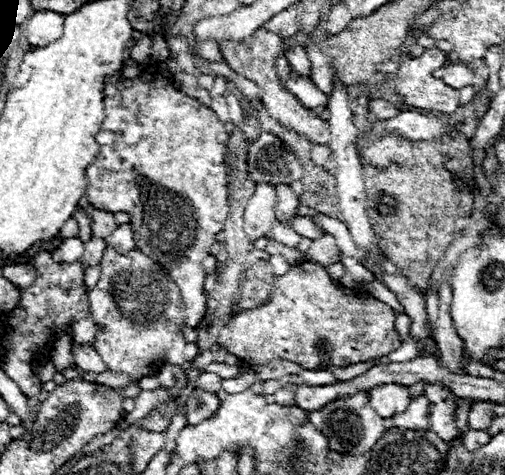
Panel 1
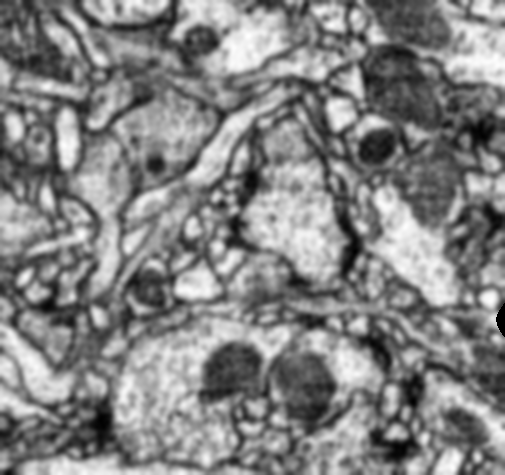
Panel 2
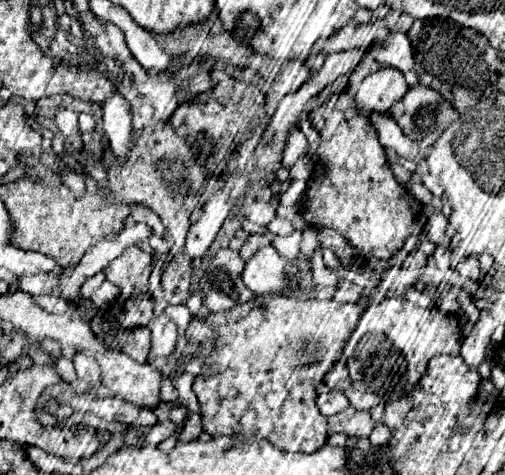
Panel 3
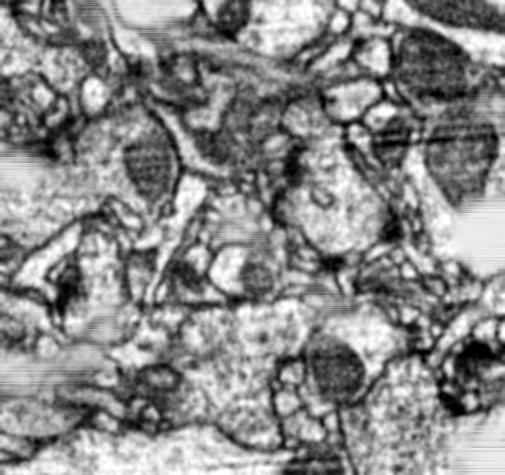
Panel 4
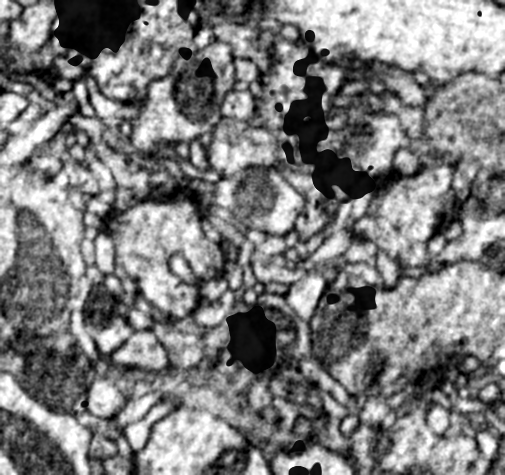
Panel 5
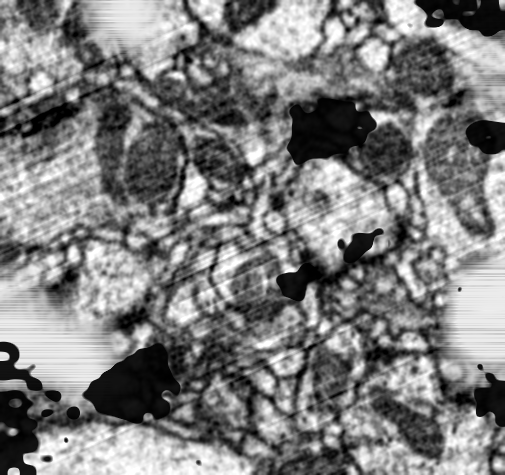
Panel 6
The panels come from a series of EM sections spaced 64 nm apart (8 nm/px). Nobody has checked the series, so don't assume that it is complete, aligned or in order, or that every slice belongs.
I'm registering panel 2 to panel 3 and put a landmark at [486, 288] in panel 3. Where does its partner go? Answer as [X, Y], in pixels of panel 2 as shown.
[413, 327]

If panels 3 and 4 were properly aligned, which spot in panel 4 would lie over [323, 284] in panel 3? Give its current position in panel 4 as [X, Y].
[288, 282]

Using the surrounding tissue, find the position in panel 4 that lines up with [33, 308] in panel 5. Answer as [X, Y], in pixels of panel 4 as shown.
[458, 133]

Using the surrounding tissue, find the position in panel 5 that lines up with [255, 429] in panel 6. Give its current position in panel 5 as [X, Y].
[280, 48]

